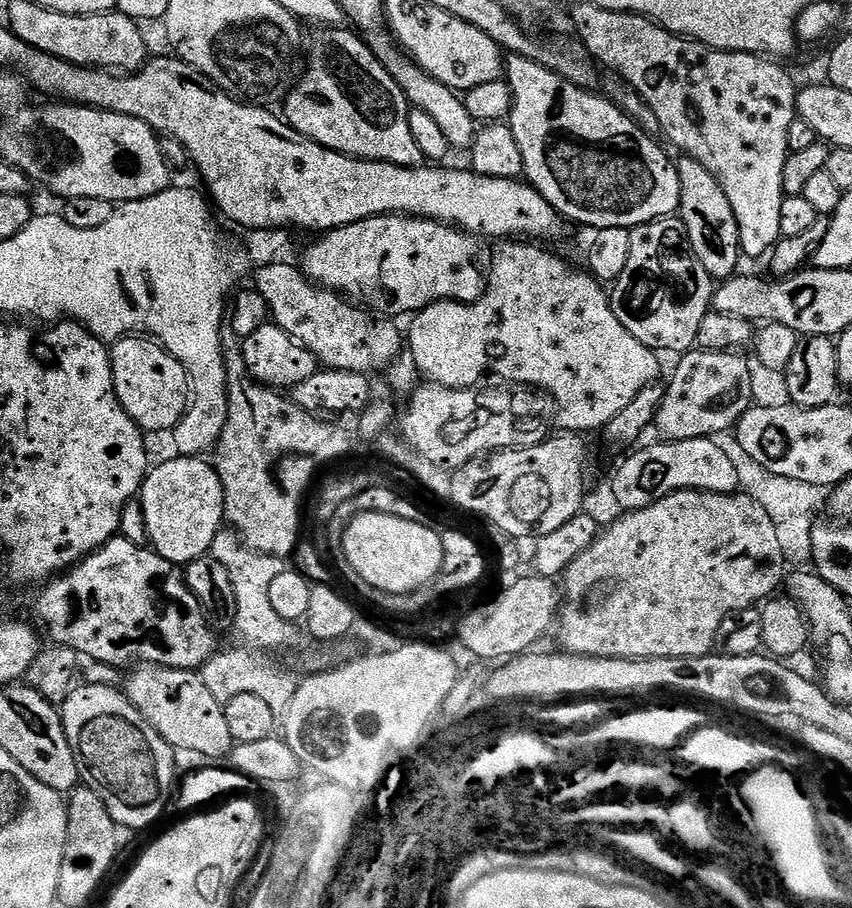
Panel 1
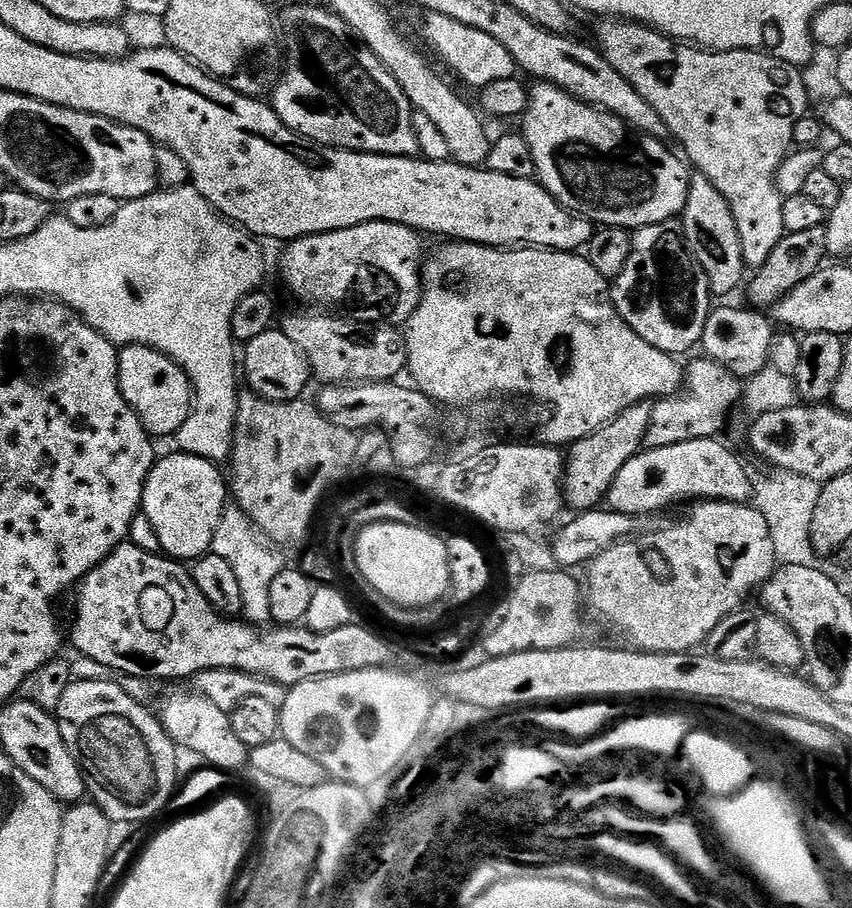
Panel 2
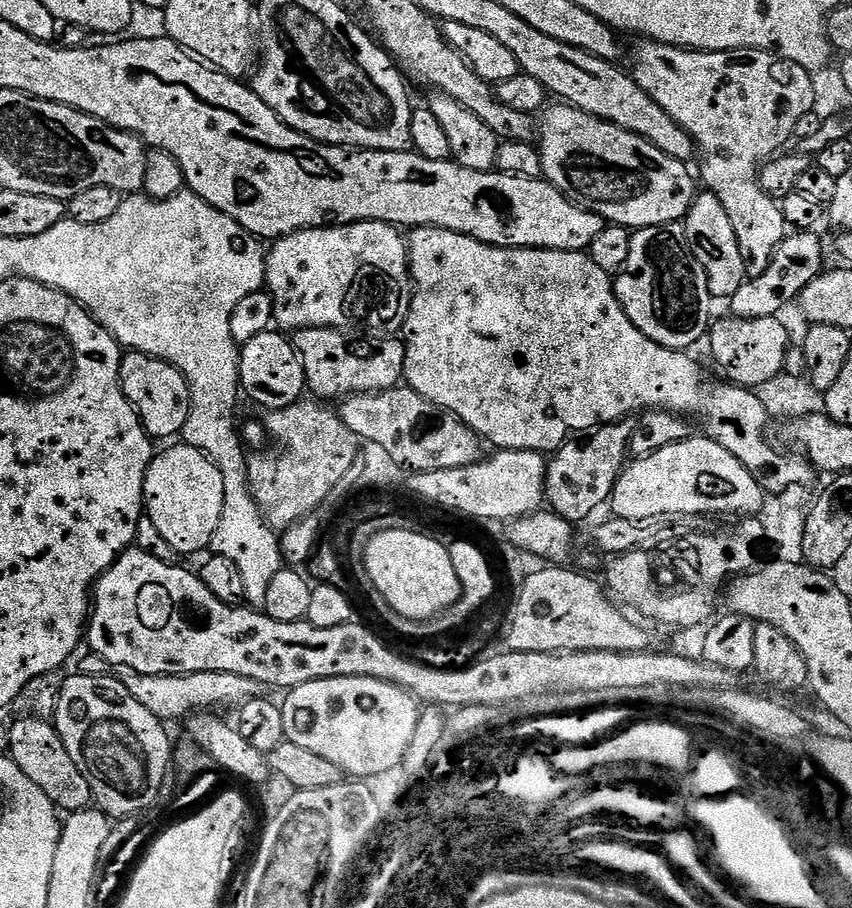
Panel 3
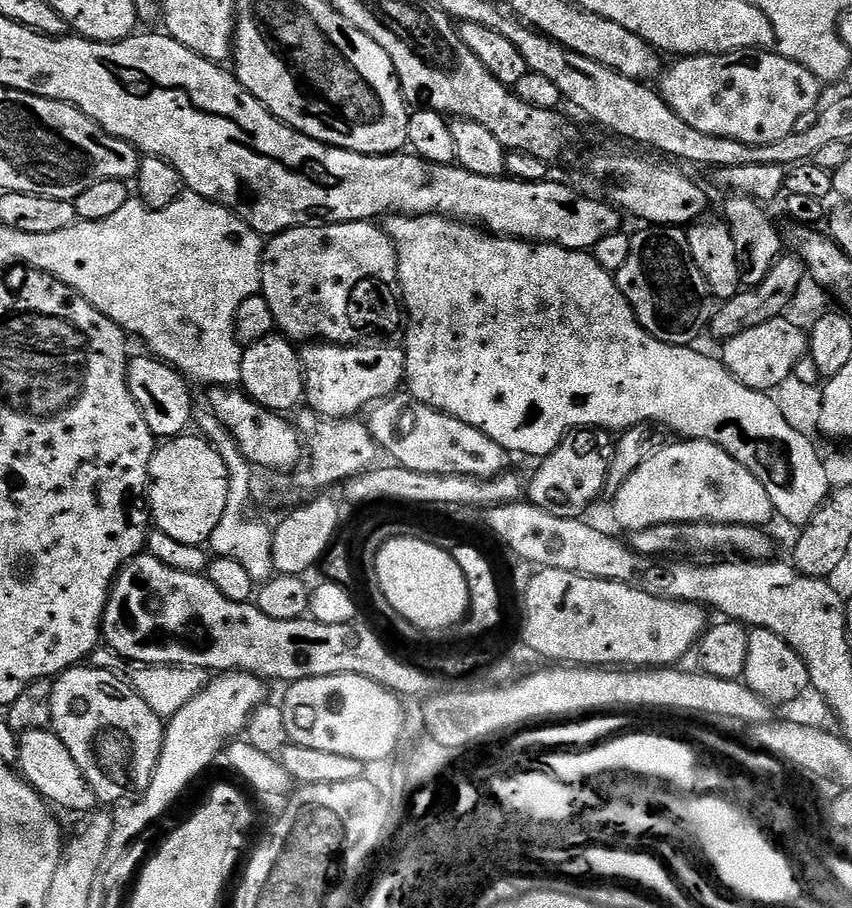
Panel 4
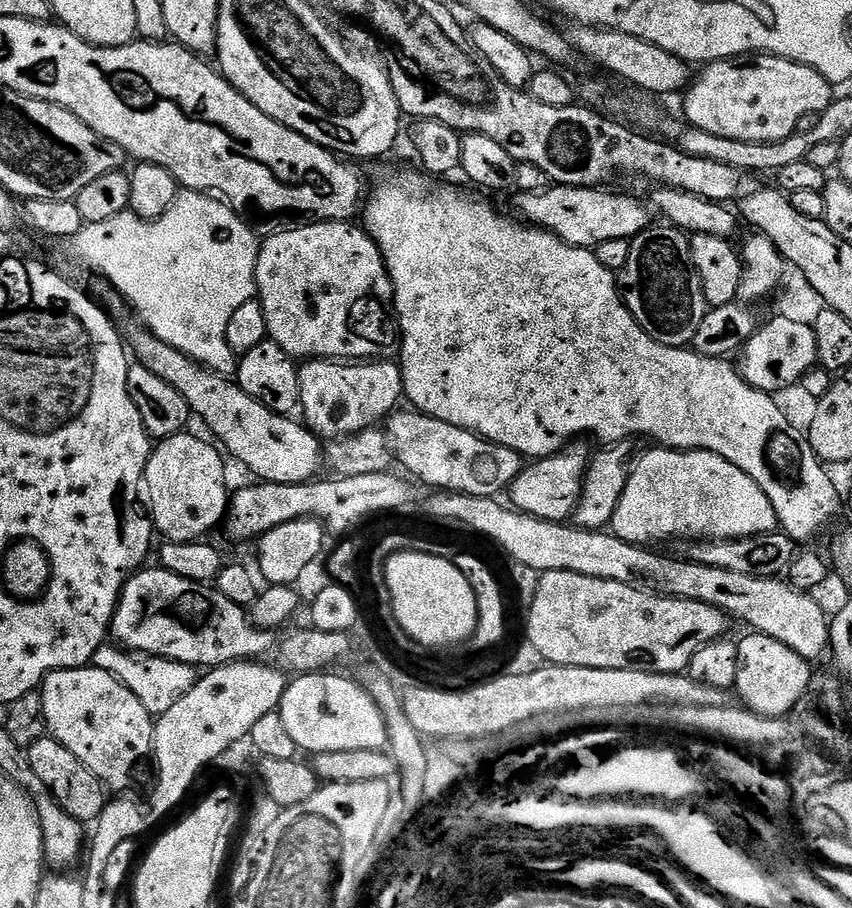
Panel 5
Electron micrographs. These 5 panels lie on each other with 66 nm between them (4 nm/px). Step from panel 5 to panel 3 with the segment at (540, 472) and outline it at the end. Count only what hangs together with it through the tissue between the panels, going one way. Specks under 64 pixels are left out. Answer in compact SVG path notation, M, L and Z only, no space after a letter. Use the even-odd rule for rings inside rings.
M625 418L614 424L601 424L575 438L551 453L547 461L548 473L544 479L544 499L547 507L564 520L579 522L592 516L612 498L616 480L626 467L630 456L632 436L637 421Z

